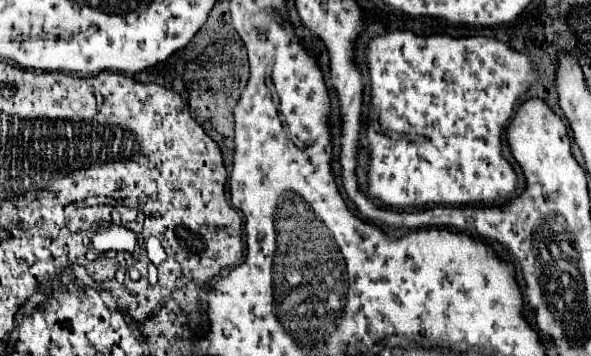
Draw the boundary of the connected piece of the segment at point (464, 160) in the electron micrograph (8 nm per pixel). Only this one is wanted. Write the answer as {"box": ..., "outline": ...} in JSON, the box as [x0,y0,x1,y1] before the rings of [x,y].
{"box":[367,32,537,210],"outline":[[[391,32],[387,36],[377,36],[369,42],[367,50],[367,62],[371,72],[371,112],[379,112],[379,128],[367,128],[367,142],[371,150],[371,166],[369,166],[369,198],[377,198],[383,202],[383,206],[395,208],[395,210],[409,210],[409,208],[431,208],[431,206],[475,206],[479,202],[493,204],[507,198],[515,186],[517,176],[511,168],[511,164],[501,156],[501,136],[505,124],[513,116],[513,105],[519,96],[523,96],[529,86],[535,82],[537,72],[531,66],[529,56],[509,50],[505,44],[485,38],[485,36],[471,36],[451,38],[451,36],[415,36],[413,32]]]}

